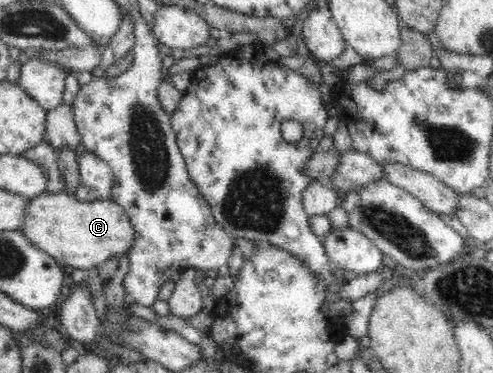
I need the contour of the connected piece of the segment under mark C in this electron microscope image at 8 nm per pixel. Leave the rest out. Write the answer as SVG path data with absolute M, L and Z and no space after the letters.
M65 190L39 193L28 201L20 232L41 251L59 263L77 269L93 269L111 256L120 257L130 251L135 232L127 213L111 199L80 201Z

